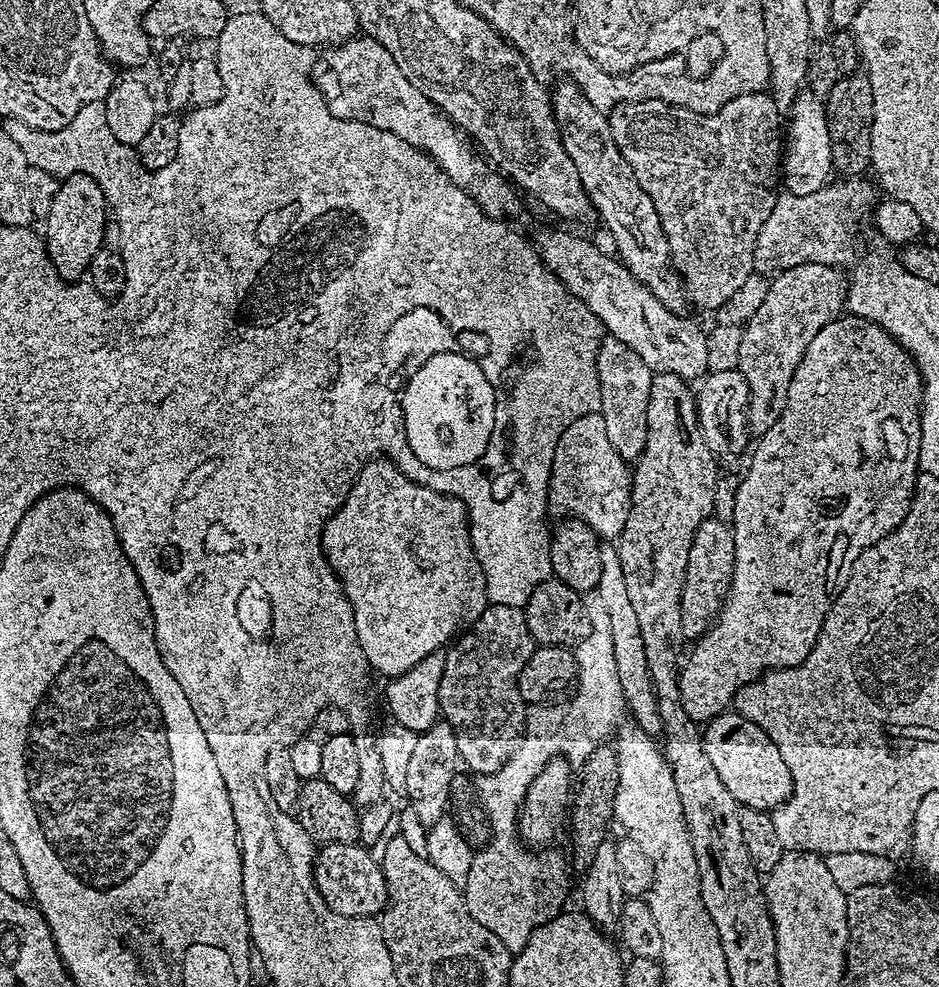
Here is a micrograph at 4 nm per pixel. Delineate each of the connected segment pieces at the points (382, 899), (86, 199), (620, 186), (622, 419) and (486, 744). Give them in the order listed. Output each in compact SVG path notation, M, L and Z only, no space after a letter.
M360 842L325 844L319 849L316 858L314 875L320 896L324 899L330 911L337 912L340 916L371 916L376 918L390 903L390 889L384 877L384 872L380 868L380 860L377 857L372 857L362 845L363 843Z
M76 172L60 180L58 194L54 194L54 203L46 221L48 236L46 247L56 272L63 280L76 282L87 273L90 262L98 250L105 247L104 223L110 220L110 200L94 182L92 176Z
M558 84L555 86L560 90L560 96L550 96L550 103L556 125L559 127L560 140L578 172L579 181L582 182L595 215L602 220L612 238L617 259L640 284L650 289L654 296L664 303L669 303L675 292L678 292L678 280L669 268L670 244L661 226L661 215L647 210L644 206L646 198L625 165L618 160L612 162L606 150L607 139L602 138L604 120L602 116L600 118L596 115L598 110L595 103L584 94L576 96L579 90L576 84L571 88L562 88Z
M605 335L596 350L596 377L600 383L598 414L606 426L606 438L620 459L635 462L646 446L646 406L650 402L653 372L618 338Z
M493 604L447 649L442 682L438 686L440 716L456 731L459 759L463 763L465 760L476 772L484 772L483 774L497 772L508 761L508 755L512 753L523 733L526 705L518 690L518 678L533 647L534 641L528 632L523 611Z

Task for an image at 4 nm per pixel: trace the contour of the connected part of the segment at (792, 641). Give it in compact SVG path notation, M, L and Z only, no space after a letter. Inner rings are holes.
M837 318L831 320L818 334L814 334L810 346L806 346L806 354L802 354L802 362L798 362L798 370L794 370L794 378L790 378L790 390L786 398L786 406L782 414L778 414L778 422L766 430L755 441L751 449L752 461L736 488L736 497L732 500L732 516L730 527L734 542L734 560L730 571L730 579L722 596L722 603L700 639L691 645L692 653L688 661L683 661L679 669L680 705L685 714L693 722L707 722L719 716L735 701L738 690L750 682L759 680L765 672L775 672L782 668L798 666L810 654L814 642L824 625L830 606L836 596L846 586L852 573L854 562L862 550L876 544L886 534L894 531L906 518L910 508L912 495L916 489L916 477L920 463L918 462L918 446L920 445L920 369L885 328L855 319Z

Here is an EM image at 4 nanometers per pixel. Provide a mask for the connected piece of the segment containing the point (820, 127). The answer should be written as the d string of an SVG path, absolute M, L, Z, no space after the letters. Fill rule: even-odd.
M804 94L797 95L792 103L790 115L792 117L786 120L786 139L782 144L782 163L778 172L782 177L782 188L785 193L810 195L816 190L822 190L834 176L825 101L820 98L807 100Z

